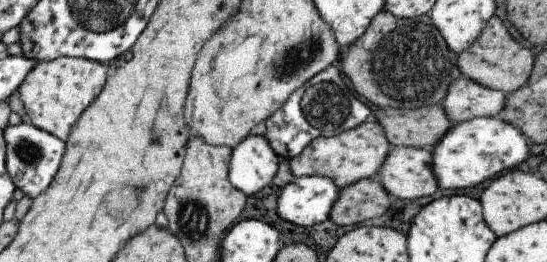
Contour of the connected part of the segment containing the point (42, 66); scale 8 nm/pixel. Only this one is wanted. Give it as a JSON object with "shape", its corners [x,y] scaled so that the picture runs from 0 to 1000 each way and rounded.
{"shape":[[[110,218],[93,233],[68,233],[31,336],[33,374],[59,481],[119,542],[146,431],[186,344],[194,267],[192,240],[155,221]]]}

